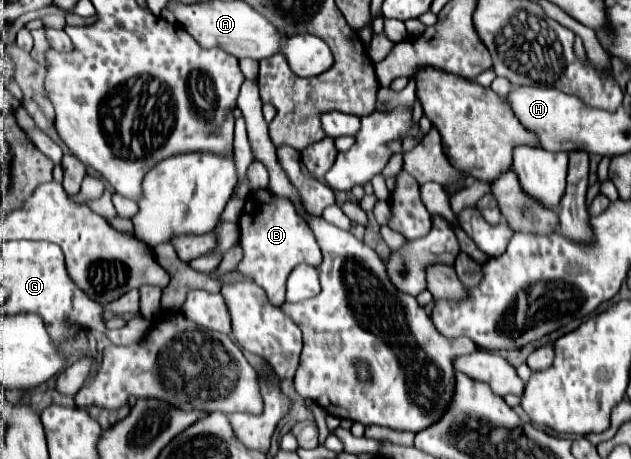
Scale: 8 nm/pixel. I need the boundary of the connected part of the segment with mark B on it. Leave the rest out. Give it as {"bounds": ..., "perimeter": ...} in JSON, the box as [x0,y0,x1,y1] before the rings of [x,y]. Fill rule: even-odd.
{"bounds":[238,189,320,305],"perimeter":[[[266,189],[254,191],[248,195],[244,211],[240,215],[240,243],[244,247],[244,259],[238,265],[238,271],[244,273],[244,277],[252,279],[256,285],[260,285],[272,305],[284,303],[286,295],[286,279],[290,271],[300,265],[308,263],[318,267],[320,265],[320,247],[316,245],[316,239],[312,237],[312,231],[308,223],[298,215],[296,207],[282,197],[274,197]]]}

